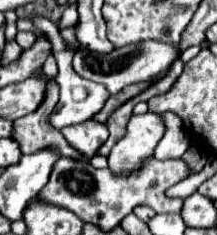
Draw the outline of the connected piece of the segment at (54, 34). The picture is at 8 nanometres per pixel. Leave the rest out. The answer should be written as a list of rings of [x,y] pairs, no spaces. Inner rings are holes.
[[[31,16],[31,22],[33,22],[39,30],[43,30],[43,32],[49,36],[49,40],[51,40],[51,44],[53,44],[53,56],[57,58],[57,66],[59,66],[59,74],[57,74],[55,80],[57,80],[57,84],[61,86],[61,100],[57,102],[57,106],[55,106],[51,118],[49,118],[51,126],[57,128],[57,130],[61,130],[61,128],[65,128],[65,126],[71,126],[71,124],[79,124],[79,122],[89,120],[95,112],[101,110],[101,106],[103,106],[105,100],[109,98],[109,92],[105,92],[105,86],[95,84],[95,82],[91,82],[91,80],[85,80],[85,78],[77,76],[77,72],[73,72],[73,68],[71,68],[73,52],[69,52],[69,48],[65,48],[65,44],[61,44],[59,28],[55,28],[55,24],[53,24],[51,20],[47,20],[45,16]]]

